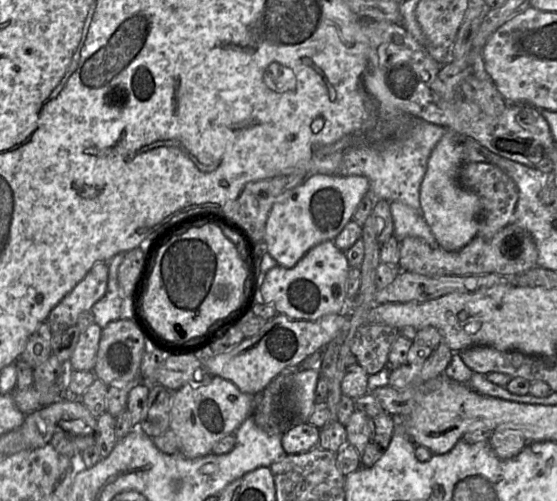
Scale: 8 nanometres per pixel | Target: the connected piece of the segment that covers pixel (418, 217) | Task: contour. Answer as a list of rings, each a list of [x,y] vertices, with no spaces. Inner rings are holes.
[[[399,201],[389,203],[394,224],[393,235],[398,241],[406,237],[418,237],[424,240],[431,248],[436,249],[439,247],[420,210]]]

